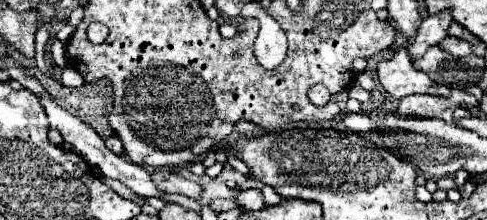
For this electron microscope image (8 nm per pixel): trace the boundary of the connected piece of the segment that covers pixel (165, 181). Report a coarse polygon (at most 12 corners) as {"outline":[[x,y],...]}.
{"outline":[[166,170],[152,172],[160,190],[184,194],[200,202],[198,182]]}

